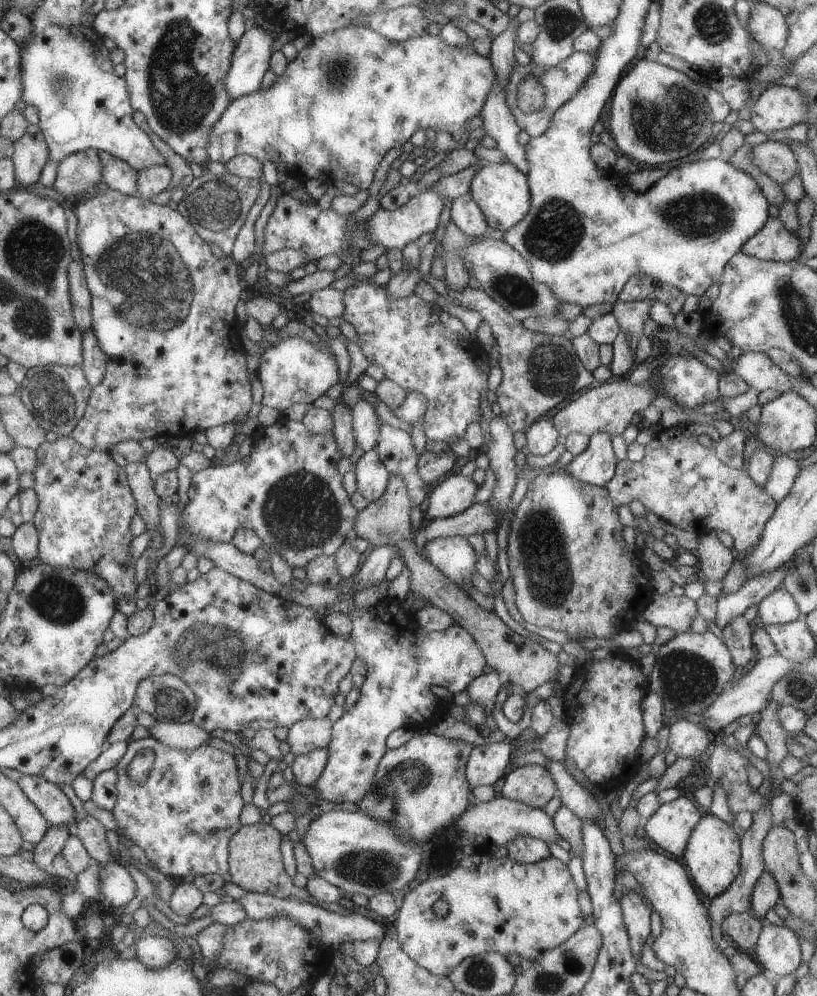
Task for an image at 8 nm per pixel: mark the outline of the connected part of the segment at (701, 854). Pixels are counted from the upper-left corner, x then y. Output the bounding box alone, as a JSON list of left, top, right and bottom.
[682,813,741,899]

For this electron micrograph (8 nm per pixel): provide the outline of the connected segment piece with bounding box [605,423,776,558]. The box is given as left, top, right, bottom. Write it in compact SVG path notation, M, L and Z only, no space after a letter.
M695 423L689 428L659 430L647 444L639 462L616 461L613 478L606 484L615 508L637 500L647 512L698 536L721 530L733 540L739 558L747 556L761 538L761 532L776 509L776 502L742 469L732 469L716 455L712 443L720 439L719 429Z

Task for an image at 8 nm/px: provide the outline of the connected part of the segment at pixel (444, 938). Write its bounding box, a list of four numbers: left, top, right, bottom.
[393,851,584,977]

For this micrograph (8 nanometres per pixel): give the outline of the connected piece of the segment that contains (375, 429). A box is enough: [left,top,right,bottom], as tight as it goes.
[351,399,379,453]

